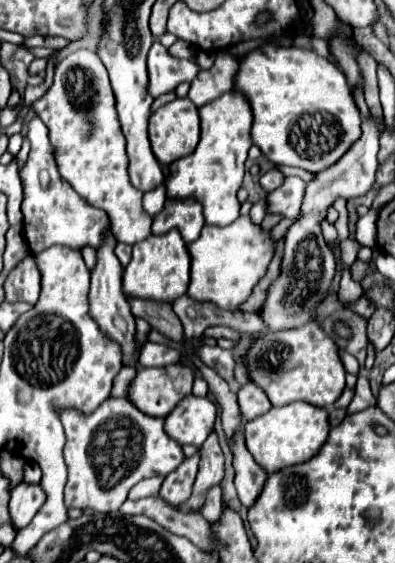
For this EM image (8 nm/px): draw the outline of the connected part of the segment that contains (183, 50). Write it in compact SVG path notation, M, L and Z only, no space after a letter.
M176 40L176 44L172 44L168 48L168 52L174 56L174 58L194 58L194 48L188 46L186 42L182 40Z

